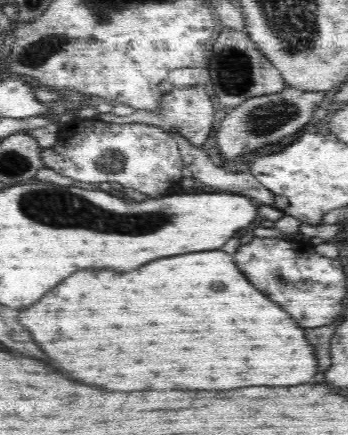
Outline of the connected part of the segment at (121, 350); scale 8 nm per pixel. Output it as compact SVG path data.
M223 250L211 252L191 252L181 256L167 256L161 260L153 260L133 272L115 274L115 272L97 272L97 270L79 270L73 276L65 278L53 292L47 292L43 300L33 304L31 308L19 312L21 324L25 324L33 338L41 344L51 360L55 360L63 370L71 372L75 380L101 386L107 390L231 390L243 386L295 386L295 384L309 384L313 376L319 372L315 348L305 338L305 330L295 324L295 320L279 306L273 304L265 294L261 294L253 284L239 272L237 264L229 254Z

